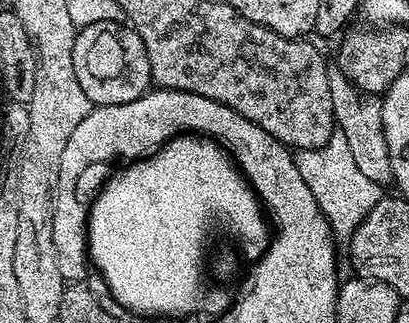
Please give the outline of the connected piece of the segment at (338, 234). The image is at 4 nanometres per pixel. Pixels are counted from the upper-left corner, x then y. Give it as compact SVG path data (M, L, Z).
M340 129L332 132L326 145L310 151L298 150L295 157L298 172L314 194L315 201L331 226L333 237L342 244L351 241L358 225L383 199L383 187L363 176L362 170L355 165L350 146L347 145L346 134Z

